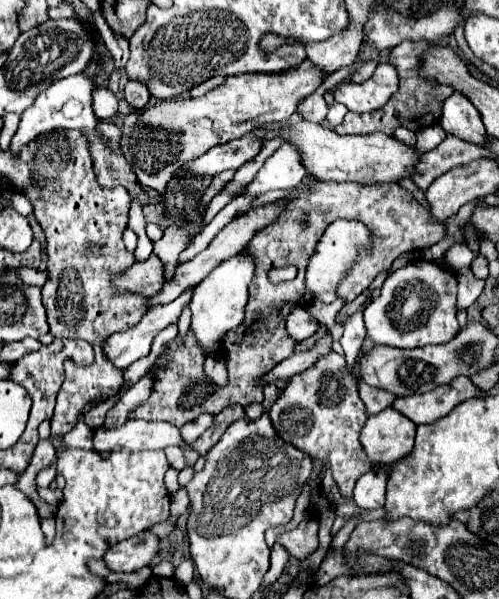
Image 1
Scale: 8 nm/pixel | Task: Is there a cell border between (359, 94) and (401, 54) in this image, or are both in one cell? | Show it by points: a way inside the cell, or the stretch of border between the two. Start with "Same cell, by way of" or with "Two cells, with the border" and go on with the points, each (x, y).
Two cells, with the border (349, 110), (356, 113), (365, 113), (381, 109), (390, 100), (390, 97), (396, 93), (399, 89), (399, 77), (397, 76), (396, 68), (389, 61)

